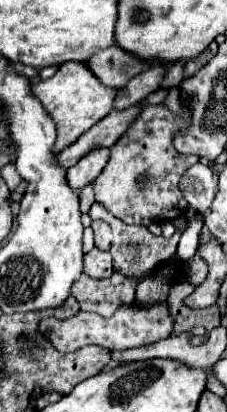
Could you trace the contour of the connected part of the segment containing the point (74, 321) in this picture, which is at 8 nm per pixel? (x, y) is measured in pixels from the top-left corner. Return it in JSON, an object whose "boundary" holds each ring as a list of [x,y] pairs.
{"boundary":[[[160,301],[160,303],[152,303],[148,307],[140,307],[140,305],[130,305],[130,307],[122,307],[118,309],[112,317],[100,317],[96,313],[86,313],[80,311],[76,317],[70,319],[42,319],[38,323],[38,331],[52,343],[52,347],[60,353],[72,353],[82,349],[84,345],[100,345],[108,351],[124,351],[130,347],[142,347],[148,343],[156,343],[160,339],[170,337],[174,329],[174,319],[170,317],[168,311],[168,301]]]}

